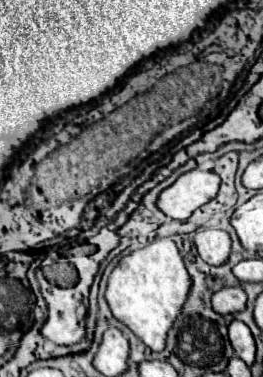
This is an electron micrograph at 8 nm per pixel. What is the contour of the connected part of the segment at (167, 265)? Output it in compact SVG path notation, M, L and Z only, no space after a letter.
M162 238L118 262L108 280L106 300L116 320L126 324L152 352L162 352L166 346L166 334L182 312L190 288L192 278L184 266L178 246L172 238Z

